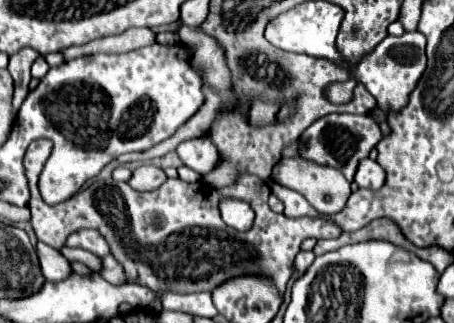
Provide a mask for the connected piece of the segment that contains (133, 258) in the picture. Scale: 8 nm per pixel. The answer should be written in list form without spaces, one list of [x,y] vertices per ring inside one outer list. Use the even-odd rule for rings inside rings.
[[[34,140],[24,158],[32,192],[28,202],[32,212],[30,224],[38,240],[58,250],[60,242],[66,242],[72,232],[82,228],[98,230],[108,240],[112,254],[124,266],[128,278],[154,292],[212,292],[222,282],[242,274],[272,276],[278,290],[284,292],[292,276],[290,264],[300,252],[300,244],[306,238],[338,238],[342,232],[336,224],[320,218],[286,218],[284,214],[272,212],[268,206],[268,184],[252,174],[238,174],[236,180],[222,190],[204,184],[186,184],[182,180],[166,180],[158,190],[136,192],[126,182],[112,178],[96,180],[84,188],[84,192],[72,196],[72,200],[50,206],[42,200],[38,188],[40,172],[50,152],[52,142]],[[226,196],[246,200],[252,206],[256,220],[250,230],[236,232],[222,222],[218,202]]]

